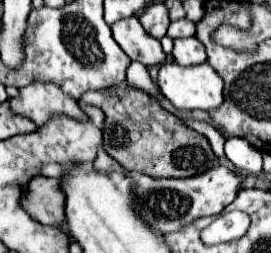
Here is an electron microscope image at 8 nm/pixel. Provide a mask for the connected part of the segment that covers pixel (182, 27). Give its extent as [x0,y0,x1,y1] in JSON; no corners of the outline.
[168,18,194,38]

